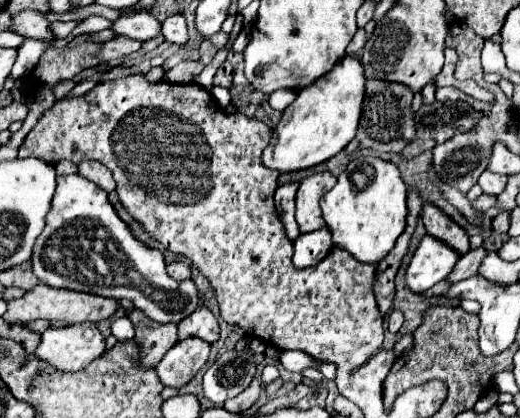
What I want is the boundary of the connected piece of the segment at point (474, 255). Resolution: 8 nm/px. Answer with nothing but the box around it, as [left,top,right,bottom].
[449,247,489,283]

